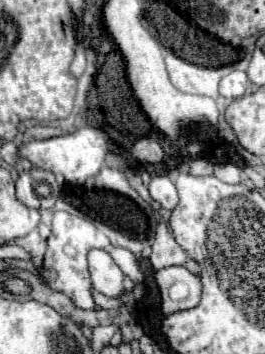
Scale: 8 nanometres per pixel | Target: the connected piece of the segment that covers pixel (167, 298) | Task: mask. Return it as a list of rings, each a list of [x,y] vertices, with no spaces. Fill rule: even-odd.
[[[165,267],[155,273],[165,315],[193,309],[201,303],[201,281],[185,267]]]

